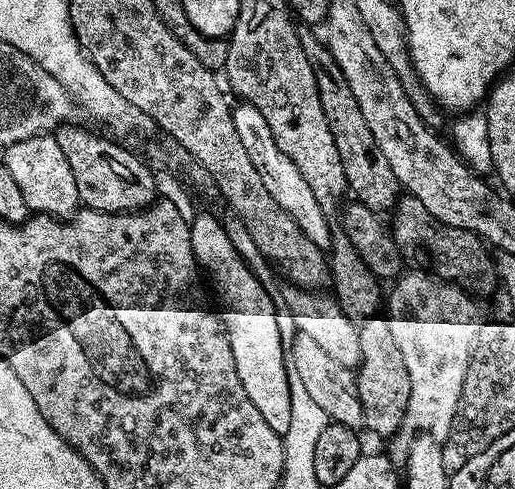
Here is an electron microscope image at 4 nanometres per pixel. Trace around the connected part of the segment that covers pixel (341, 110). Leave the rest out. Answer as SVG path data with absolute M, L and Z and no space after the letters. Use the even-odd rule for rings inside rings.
M302 29L300 35L303 52L315 72L319 104L327 116L335 148L339 148L339 160L343 160L348 193L376 214L384 215L396 205L402 193L401 183L397 181L395 172L391 172L391 163L387 161L387 156L383 156L379 144L375 144L375 136L371 136L371 128L367 128L367 120L363 120L363 112L359 112L359 104L355 96L351 96L351 88L347 88L347 80L329 49L313 35L312 29Z

